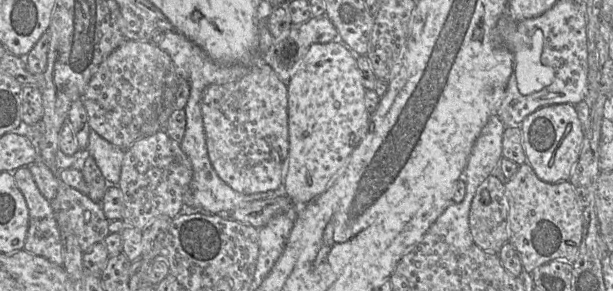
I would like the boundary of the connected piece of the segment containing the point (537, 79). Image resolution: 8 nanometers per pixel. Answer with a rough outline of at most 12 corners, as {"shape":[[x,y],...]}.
{"shape":[[542,31],[514,54],[513,73],[523,95],[542,90],[554,70],[541,64]]}

